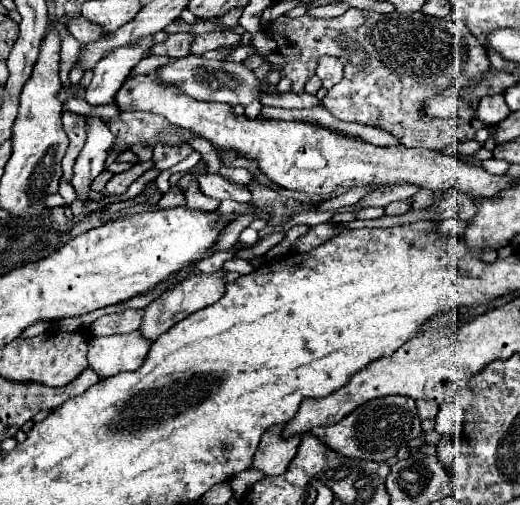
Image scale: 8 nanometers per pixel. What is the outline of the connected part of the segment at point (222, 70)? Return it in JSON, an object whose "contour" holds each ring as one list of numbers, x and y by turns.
{"contour":[[188,55,182,59,176,59,172,63,168,63,166,67,158,69,156,75,172,85,178,85,178,89,182,89,182,93,200,99,200,101,222,101,228,103,232,107,236,105,244,105,248,107,252,101,260,99,262,93,262,85,260,79,254,75,252,69,248,69,244,63,232,63,232,61,210,61,206,57,196,57,196,55]]}

